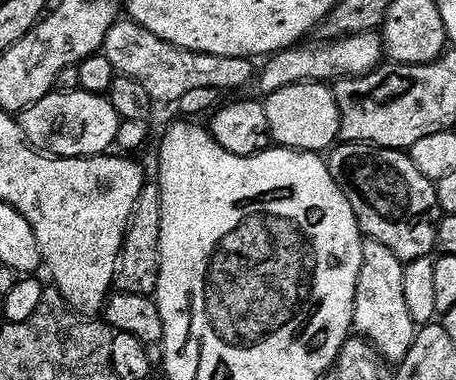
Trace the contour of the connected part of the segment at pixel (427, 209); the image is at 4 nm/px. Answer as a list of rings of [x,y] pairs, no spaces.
[[[339,142],[329,152],[326,168],[332,173],[332,181],[336,181],[336,185],[344,193],[348,205],[352,205],[352,213],[367,240],[387,247],[404,265],[427,258],[435,250],[440,218],[436,186],[416,169],[409,154],[388,151],[384,147],[372,147],[368,143]]]

